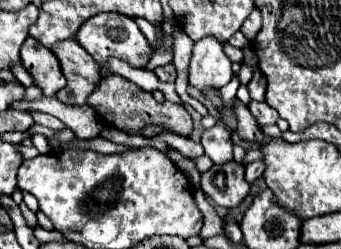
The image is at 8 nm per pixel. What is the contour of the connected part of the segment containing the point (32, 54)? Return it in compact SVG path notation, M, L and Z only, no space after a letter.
M28 37L20 49L22 67L32 75L34 85L42 91L44 97L56 95L64 85L66 79L60 71L60 63L52 57L52 51L40 45L36 39Z

